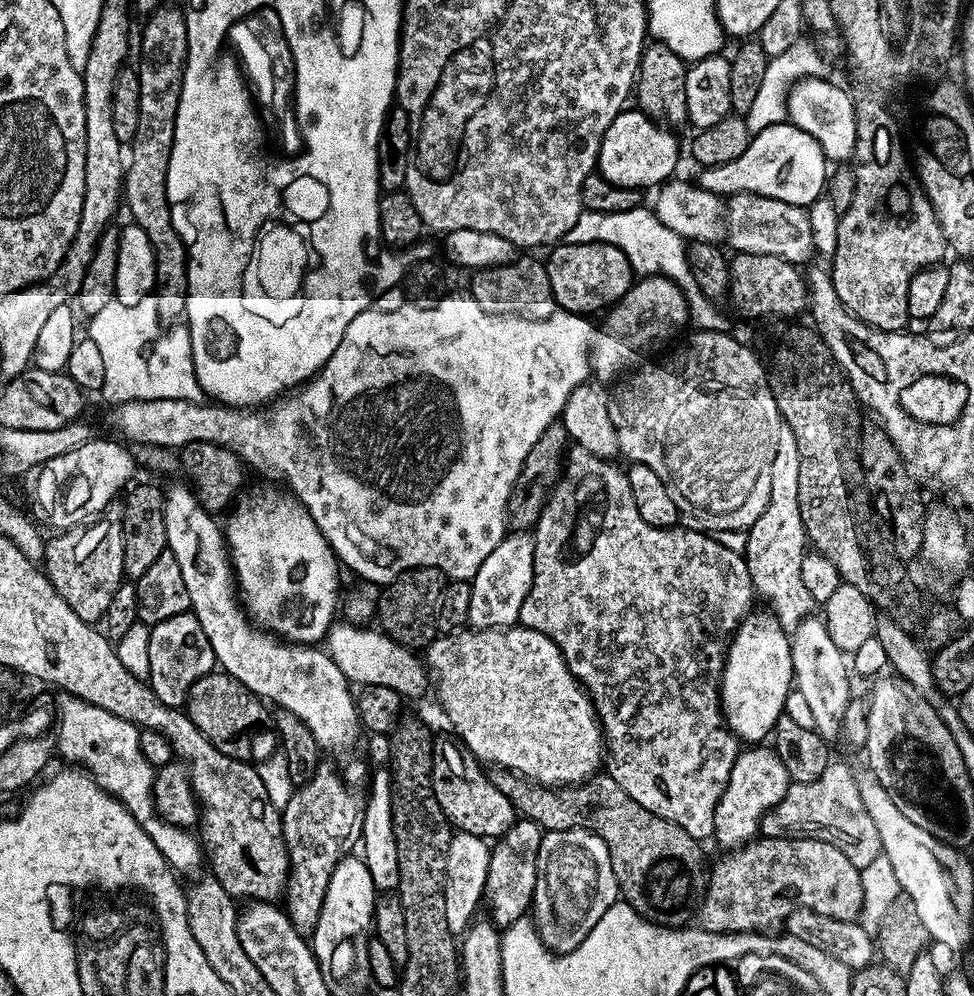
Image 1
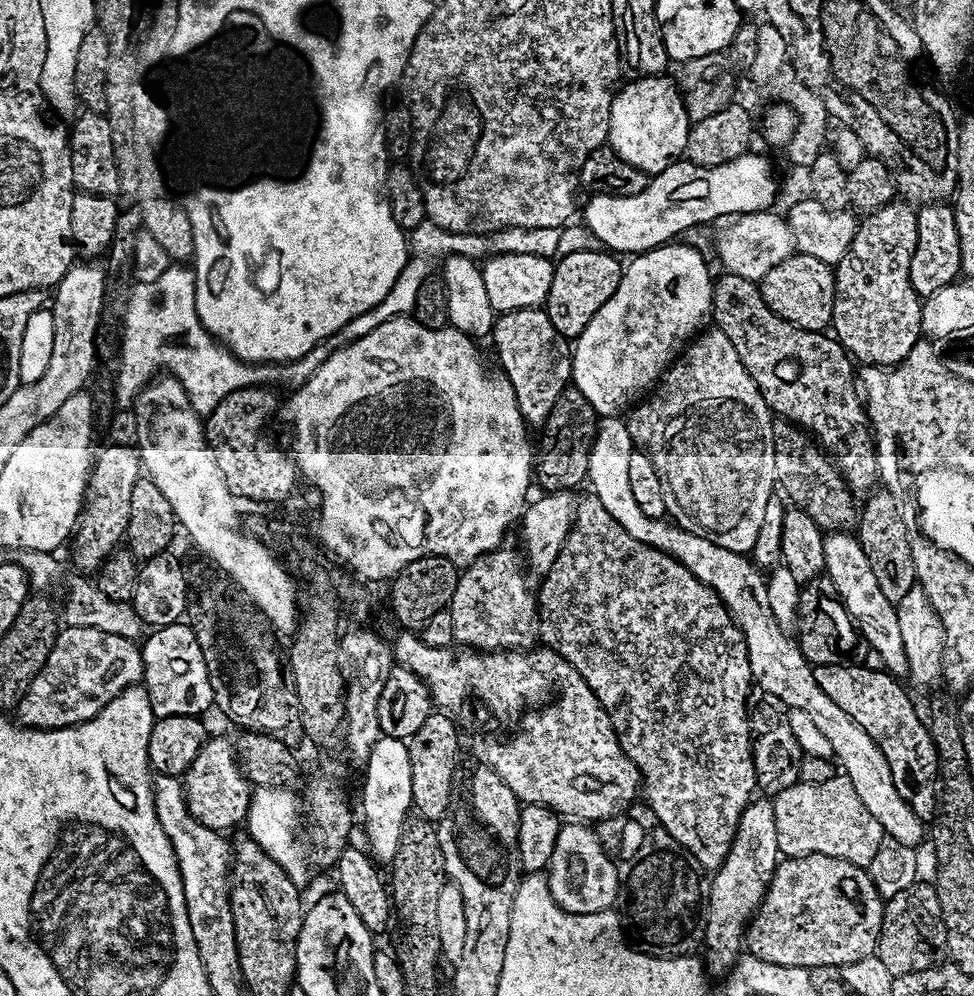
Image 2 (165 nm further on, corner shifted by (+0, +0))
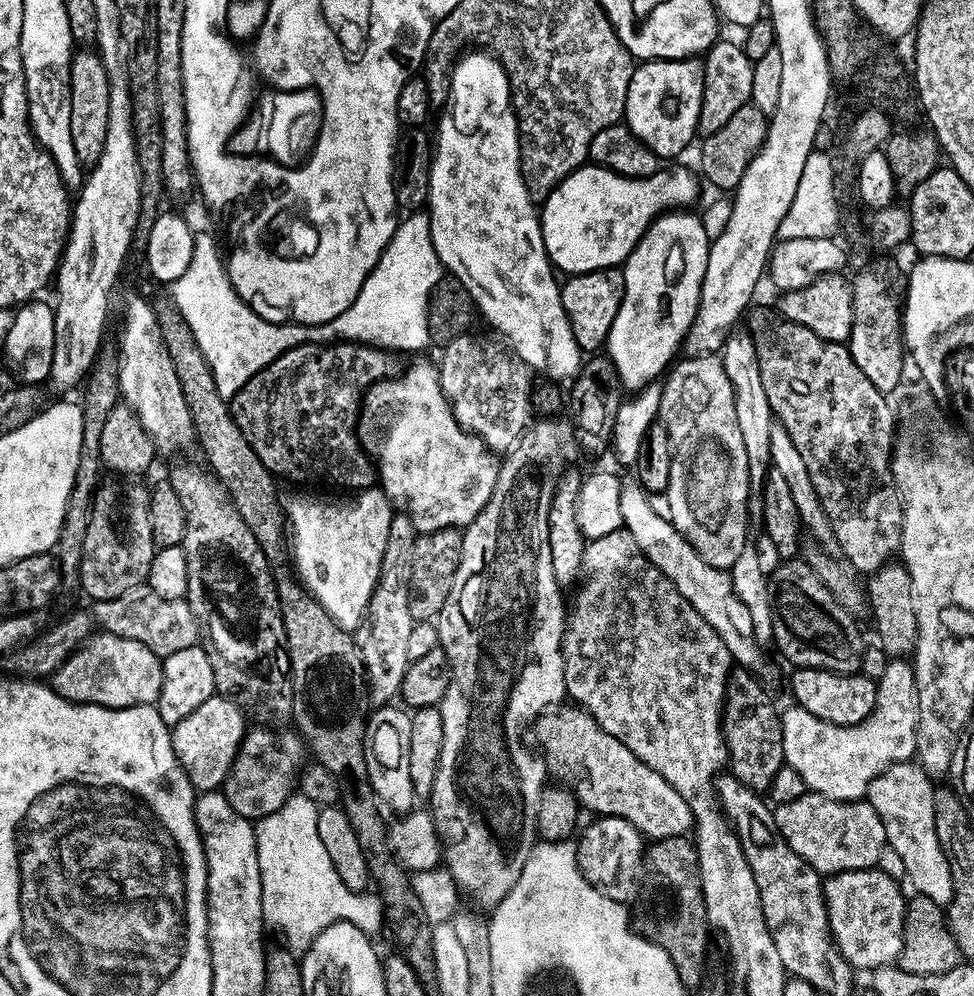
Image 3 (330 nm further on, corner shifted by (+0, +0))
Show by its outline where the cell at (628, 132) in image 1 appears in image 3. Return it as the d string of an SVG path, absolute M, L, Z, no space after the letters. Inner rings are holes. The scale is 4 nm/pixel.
M699 59L646 60L635 65L624 107L624 122L662 160L682 153L696 138L704 89L704 66Z

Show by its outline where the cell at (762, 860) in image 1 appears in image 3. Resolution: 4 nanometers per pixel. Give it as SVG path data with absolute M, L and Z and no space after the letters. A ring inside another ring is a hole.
M879 867L863 868L861 872L837 872L829 875L823 881L824 905L828 911L828 928L832 932L832 941L836 949L846 958L853 969L887 968L895 965L900 958L902 942L904 941L904 910L906 907L906 896L900 893L901 885Z

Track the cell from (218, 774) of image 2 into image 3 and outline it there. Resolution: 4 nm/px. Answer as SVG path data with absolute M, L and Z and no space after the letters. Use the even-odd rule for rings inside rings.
M272 726L252 727L244 733L244 740L228 777L224 779L222 791L238 814L259 822L274 814L274 810L278 810L293 795L294 785L306 763L306 745L295 731L280 732L284 730Z

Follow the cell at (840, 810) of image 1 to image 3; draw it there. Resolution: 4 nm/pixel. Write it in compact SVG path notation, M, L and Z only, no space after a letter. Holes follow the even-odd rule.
M807 791L804 796L792 802L786 802L775 809L778 830L782 838L814 870L821 874L835 874L837 872L861 872L863 868L874 868L880 863L880 855L886 847L888 839L886 830L882 826L882 818L864 800L835 800L826 798L817 792Z

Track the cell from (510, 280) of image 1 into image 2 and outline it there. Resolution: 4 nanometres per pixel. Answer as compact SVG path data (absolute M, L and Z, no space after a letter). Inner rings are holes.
M531 307L514 309L512 312L502 312L495 317L492 325L492 335L490 337L491 343L496 343L496 356L500 359L502 367L502 374L510 382L510 386L514 386L514 394L516 395L516 401L518 402L518 410L524 415L524 422L529 426L543 426L548 421L548 415L550 410L554 406L554 402L558 402L558 398L562 394L564 388L569 387L572 378L572 351L569 341L561 337L558 330L554 330L554 322L550 322L547 311L543 307Z

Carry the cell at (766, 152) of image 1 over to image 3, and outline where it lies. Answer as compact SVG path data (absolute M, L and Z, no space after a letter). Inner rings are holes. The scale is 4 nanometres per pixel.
M591 162L574 169L542 200L542 207L538 212L548 259L564 274L593 272L599 268L623 265L656 217L667 210L687 209L690 206L687 204L692 204L699 198L701 181L697 173L693 172L688 168L672 168L669 172L656 172L645 180L631 180L605 168L597 168Z

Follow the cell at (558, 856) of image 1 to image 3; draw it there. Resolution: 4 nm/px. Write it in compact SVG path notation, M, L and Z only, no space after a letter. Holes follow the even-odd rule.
M601 816L593 819L593 824L585 823L582 831L579 833L580 840L575 841L576 845L576 861L580 867L581 874L586 878L586 882L590 882L596 889L606 898L610 898L614 902L628 906L637 899L638 881L642 876L642 861L646 853L645 837L640 835L633 824L626 822L617 816Z

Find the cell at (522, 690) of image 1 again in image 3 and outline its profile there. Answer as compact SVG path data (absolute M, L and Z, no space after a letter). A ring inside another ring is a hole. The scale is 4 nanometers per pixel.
M579 706L571 707L561 707L560 716L548 724L547 771L551 775L553 772L560 779L557 781L576 795L581 809L588 811L589 808L597 817L622 818L652 842L671 836L687 837L694 825L686 798L682 798L662 774L650 770L646 762L622 746L618 738L606 734L591 714Z

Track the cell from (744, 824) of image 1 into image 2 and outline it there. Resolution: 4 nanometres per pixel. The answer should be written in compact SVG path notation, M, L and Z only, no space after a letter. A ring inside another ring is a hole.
M753 799L740 815L730 850L722 866L711 873L710 887L706 892L702 944L705 949L708 947L706 964L711 971L713 968L716 972L727 973L740 959L741 949L745 947L744 934L748 921L758 910L780 859L778 830L774 826L772 800Z

